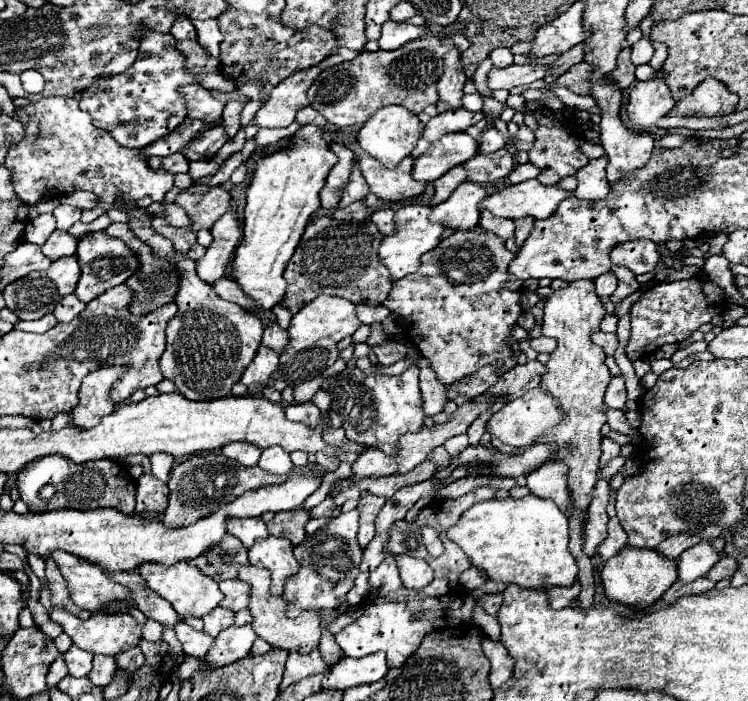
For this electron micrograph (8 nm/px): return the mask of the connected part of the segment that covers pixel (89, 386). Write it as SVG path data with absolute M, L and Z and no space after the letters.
M111 365L89 373L79 389L79 405L73 409L71 425L81 425L87 429L97 425L103 415L113 413L115 403L111 399L111 389L127 369L127 365Z

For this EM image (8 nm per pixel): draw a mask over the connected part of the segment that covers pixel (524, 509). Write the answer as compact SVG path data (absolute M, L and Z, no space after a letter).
M527 495L523 499L509 497L481 501L461 515L461 519L447 531L447 537L465 551L471 565L483 569L495 581L515 583L521 587L547 587L547 585L569 587L575 583L579 573L577 559L569 551L569 521L551 499Z

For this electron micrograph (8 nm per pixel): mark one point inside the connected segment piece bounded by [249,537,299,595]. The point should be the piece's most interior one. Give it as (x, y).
(276, 554)

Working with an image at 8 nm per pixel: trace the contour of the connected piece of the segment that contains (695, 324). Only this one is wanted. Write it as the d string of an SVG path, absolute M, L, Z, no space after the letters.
M691 277L673 283L657 283L643 291L641 299L631 307L631 337L627 343L627 357L631 361L653 353L665 343L681 343L691 337L703 323L711 323L715 315L727 309L721 287L705 277Z

